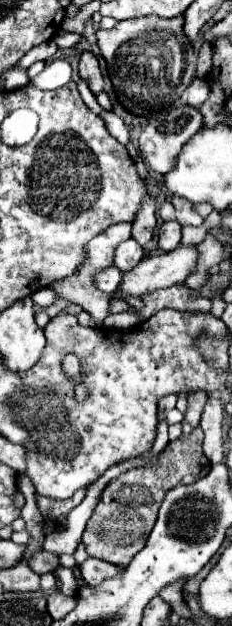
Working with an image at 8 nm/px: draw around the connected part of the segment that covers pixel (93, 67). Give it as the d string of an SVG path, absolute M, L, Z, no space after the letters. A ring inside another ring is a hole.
M84 51L80 57L80 77L84 77L92 89L94 95L98 95L100 91L104 91L104 77L102 77L102 69L98 65L98 59L94 53Z

